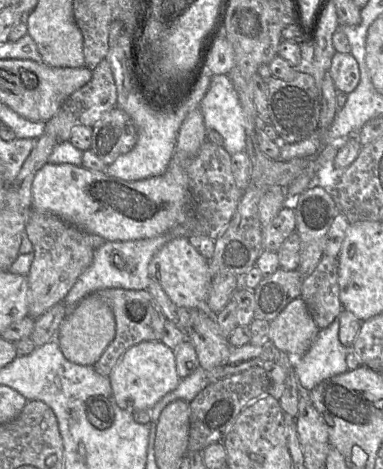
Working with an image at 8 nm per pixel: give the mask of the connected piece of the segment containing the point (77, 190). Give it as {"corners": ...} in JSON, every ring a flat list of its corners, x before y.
{"corners":[[196,108,180,127,175,151,165,173,143,180,126,181,83,166,47,162,32,181,32,209,56,214,84,232,99,235,106,241,138,240,164,234,190,218,192,204,186,164,206,140,205,133,202,112]]}

